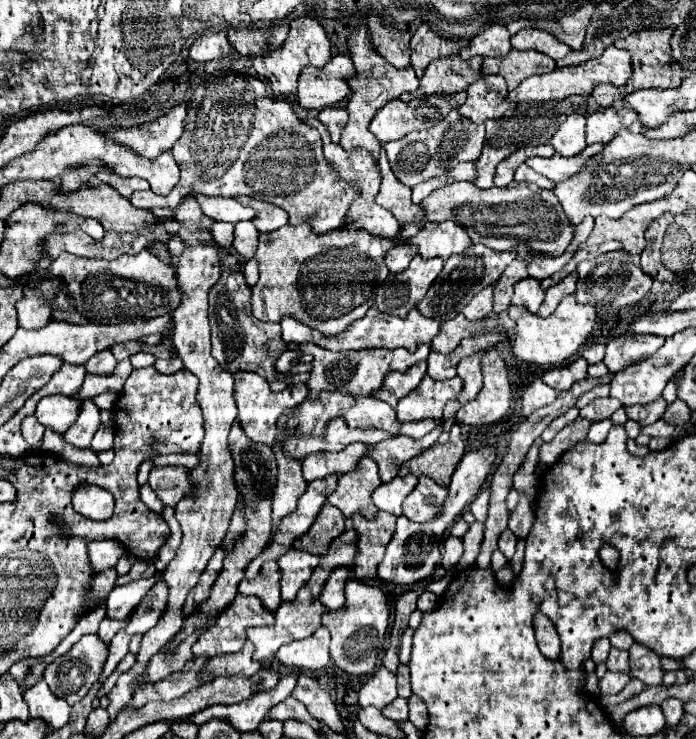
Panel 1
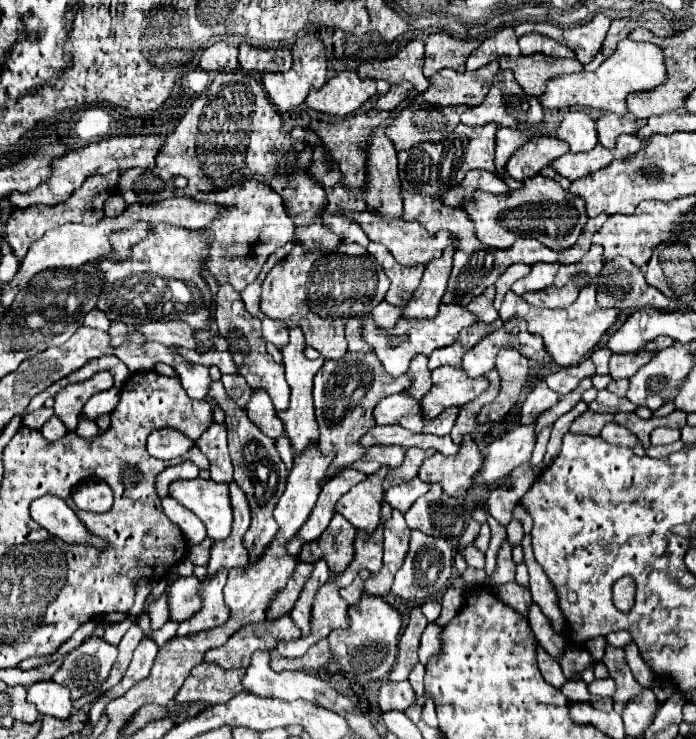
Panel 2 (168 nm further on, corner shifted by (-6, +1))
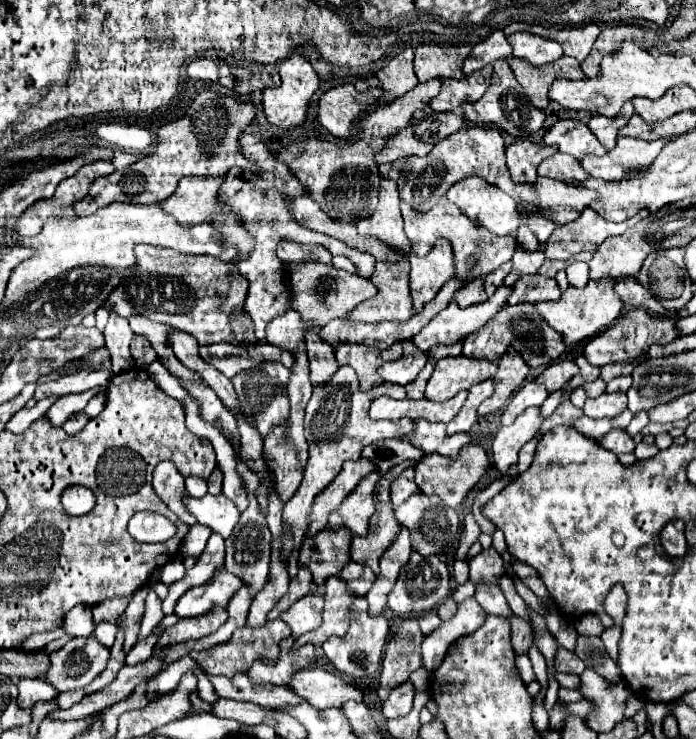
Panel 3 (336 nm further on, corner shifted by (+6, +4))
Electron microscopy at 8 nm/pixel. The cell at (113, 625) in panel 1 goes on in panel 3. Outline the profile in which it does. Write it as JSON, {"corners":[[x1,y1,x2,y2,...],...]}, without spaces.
{"corners":[[100,622,96,624,96,630,94,630,94,636,104,644,104,646,112,646,114,640,116,640,116,626,114,624,108,624,108,622]]}

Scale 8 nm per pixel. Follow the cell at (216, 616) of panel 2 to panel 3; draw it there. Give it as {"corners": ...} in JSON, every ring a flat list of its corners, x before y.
{"corners":[[214,608,212,612,198,618,180,618,178,624,166,628,166,632,158,642,158,648,190,642,190,640,204,638,208,634,214,634,226,620,228,620,228,612,224,608]]}

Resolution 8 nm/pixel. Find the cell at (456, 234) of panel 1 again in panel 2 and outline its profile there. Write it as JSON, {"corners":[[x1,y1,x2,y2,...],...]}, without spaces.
{"corners":[[360,211,360,213,346,213,350,219,356,219,356,223,362,225,364,233,368,235,370,241,374,243,382,243,390,249,390,253,396,257,396,261,400,265,412,267,412,265,420,265,420,263,428,263,430,259,436,259,442,255,442,251,450,245,458,247,458,239,452,237,446,231,440,231,438,235,428,235,428,231,418,223,418,221,404,221,404,219,388,219,388,217,380,217,370,213,370,211]]}

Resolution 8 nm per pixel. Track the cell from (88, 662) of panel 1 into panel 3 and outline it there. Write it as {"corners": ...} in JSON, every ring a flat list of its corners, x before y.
{"corners":[[94,636,66,642,50,654,50,670,46,680,56,690,74,690,88,686,108,664,110,650]]}

